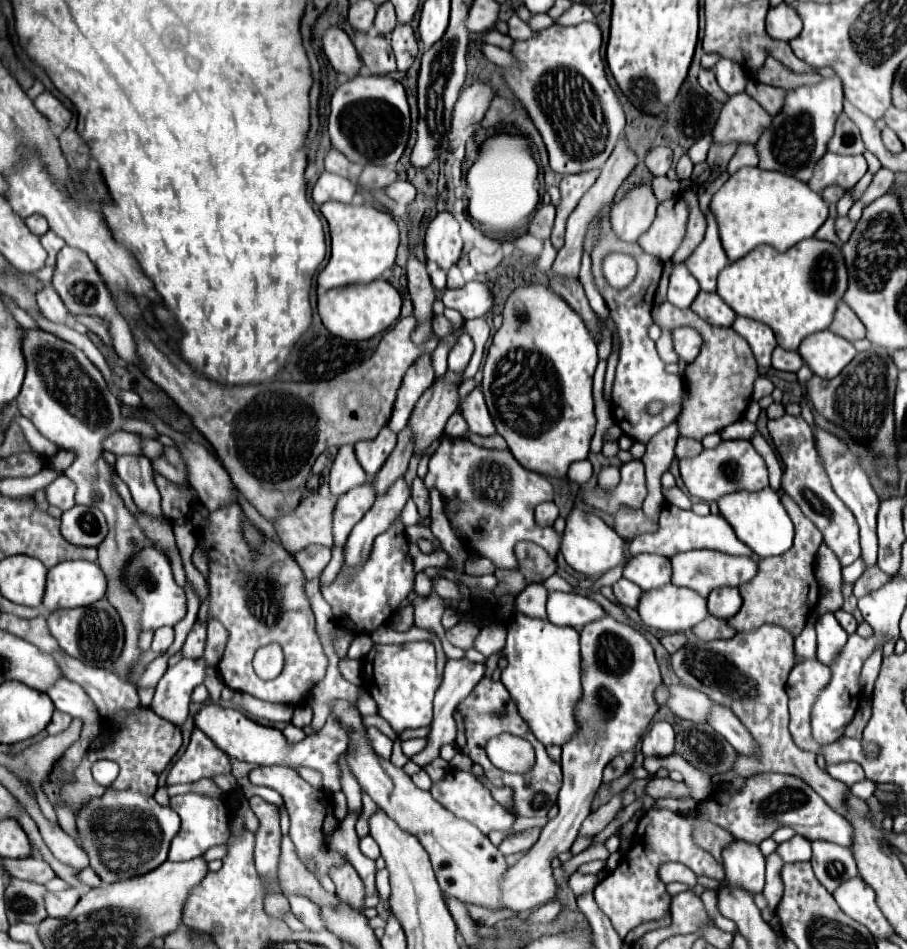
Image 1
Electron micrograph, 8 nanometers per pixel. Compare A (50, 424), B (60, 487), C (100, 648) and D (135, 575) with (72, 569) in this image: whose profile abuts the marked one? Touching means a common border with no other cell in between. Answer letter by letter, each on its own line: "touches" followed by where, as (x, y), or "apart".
A: touches (104, 576)
B: apart
C: touches (75, 607)
D: apart

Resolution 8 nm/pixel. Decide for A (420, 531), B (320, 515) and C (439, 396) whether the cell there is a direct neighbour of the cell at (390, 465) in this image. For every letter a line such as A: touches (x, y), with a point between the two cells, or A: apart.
A: apart
B: apart
C: touches (410, 438)

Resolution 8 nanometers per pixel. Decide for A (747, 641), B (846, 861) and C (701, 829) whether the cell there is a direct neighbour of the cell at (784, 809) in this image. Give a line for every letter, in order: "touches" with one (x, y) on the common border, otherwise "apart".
A: touches (804, 782)
B: touches (832, 842)
C: touches (715, 823)

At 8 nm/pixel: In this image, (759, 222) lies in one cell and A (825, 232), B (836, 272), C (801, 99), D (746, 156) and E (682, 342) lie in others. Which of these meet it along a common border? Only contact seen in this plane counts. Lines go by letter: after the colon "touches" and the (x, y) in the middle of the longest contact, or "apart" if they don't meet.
A: touches (822, 224)
B: touches (771, 246)
C: touches (784, 174)
D: touches (743, 166)
E: apart

